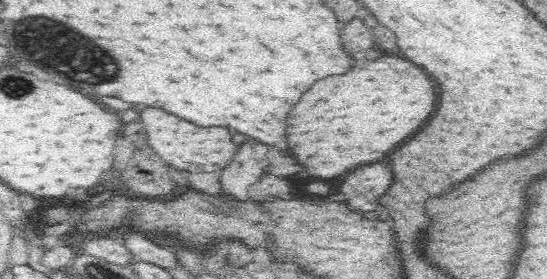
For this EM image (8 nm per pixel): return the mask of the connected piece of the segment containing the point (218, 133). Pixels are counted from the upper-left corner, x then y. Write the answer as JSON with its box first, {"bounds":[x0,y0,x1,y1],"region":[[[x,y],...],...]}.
{"bounds":[140,107,234,171],"region":[[[148,107],[140,113],[140,121],[148,139],[148,145],[168,167],[184,169],[184,171],[218,171],[226,167],[234,153],[234,145],[230,141],[230,133],[224,127],[198,127],[176,115],[170,115],[162,109]]]}

